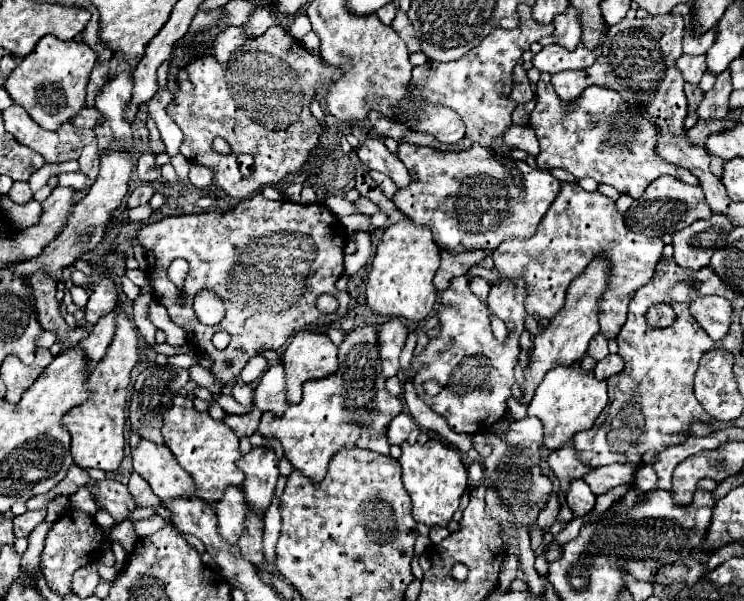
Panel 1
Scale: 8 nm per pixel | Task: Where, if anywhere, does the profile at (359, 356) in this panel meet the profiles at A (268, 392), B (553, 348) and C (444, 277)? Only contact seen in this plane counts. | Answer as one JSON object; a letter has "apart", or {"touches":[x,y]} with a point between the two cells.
{"A":{"touches":[274,414]},"B":"apart","C":"apart"}

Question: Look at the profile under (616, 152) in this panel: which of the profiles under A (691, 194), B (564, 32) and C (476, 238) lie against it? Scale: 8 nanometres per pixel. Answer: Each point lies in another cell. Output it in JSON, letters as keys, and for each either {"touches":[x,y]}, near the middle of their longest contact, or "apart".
{"A":{"touches":[663,175]},"B":"apart","C":{"touches":[544,168]}}

